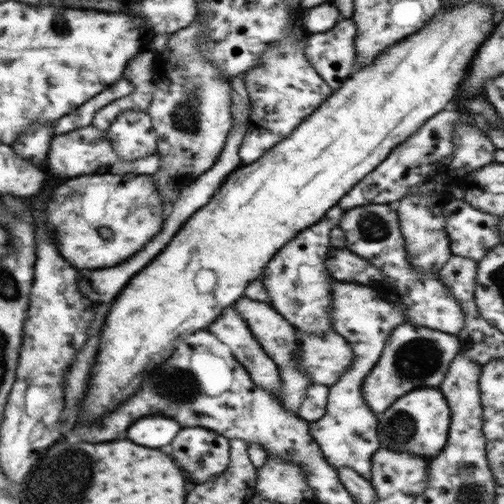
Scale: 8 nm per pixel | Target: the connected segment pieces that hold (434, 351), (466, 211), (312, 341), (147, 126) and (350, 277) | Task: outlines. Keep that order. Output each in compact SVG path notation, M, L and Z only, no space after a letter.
M414 323L400 324L386 338L378 362L362 383L362 396L368 408L379 417L395 400L406 393L418 388L439 387L450 363L460 351L460 339L453 334Z
M452 199L444 203L442 213L446 217L446 231L451 240L451 252L455 257L461 259L470 259L473 262L481 262L490 250L496 246L503 245L501 232L498 231L500 226L500 217L485 213L470 206L464 199Z
M296 328L296 337L302 343L298 354L299 370L314 383L329 387L336 384L354 362L350 343L334 331L310 334Z
M126 110L106 130L108 138L116 146L116 152L124 161L136 160L148 156L157 150L157 134L146 112Z
M333 248L325 264L332 277L338 281L374 287L384 280L384 275L378 268L347 249Z

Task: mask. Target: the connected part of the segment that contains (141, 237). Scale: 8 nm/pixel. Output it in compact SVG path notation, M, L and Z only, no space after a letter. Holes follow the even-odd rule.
M88 174L72 178L52 192L48 226L52 226L60 254L76 268L112 268L158 235L168 210L151 175ZM100 228L108 228L110 236L104 238Z

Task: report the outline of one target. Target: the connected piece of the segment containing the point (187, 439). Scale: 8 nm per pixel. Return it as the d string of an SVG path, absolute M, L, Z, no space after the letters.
M182 428L180 434L172 440L172 458L182 470L188 472L188 478L194 484L204 484L220 476L230 464L230 441L212 430L204 428Z

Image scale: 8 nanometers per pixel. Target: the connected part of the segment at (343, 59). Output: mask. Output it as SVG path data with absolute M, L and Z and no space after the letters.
M342 18L327 33L309 33L309 36L303 37L304 40L300 39L300 42L302 42L304 56L314 66L314 70L320 74L320 78L328 83L333 92L336 92L344 84L344 81L348 80L358 68L356 63L356 48L354 48L356 22L351 18Z

